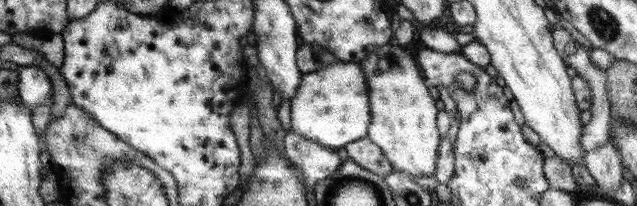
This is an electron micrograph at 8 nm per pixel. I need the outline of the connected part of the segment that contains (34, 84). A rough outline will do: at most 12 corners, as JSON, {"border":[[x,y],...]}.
{"border":[[37,64],[20,67],[17,94],[25,107],[51,98],[51,82]]}

